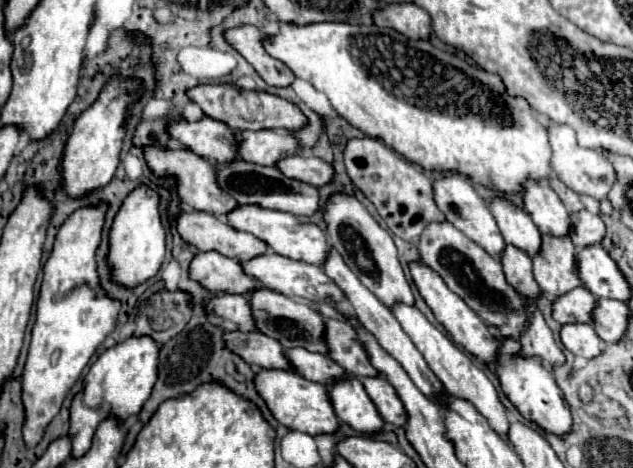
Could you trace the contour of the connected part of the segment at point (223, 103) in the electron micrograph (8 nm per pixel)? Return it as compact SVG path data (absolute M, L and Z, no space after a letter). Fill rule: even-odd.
M201 84L189 90L189 98L201 106L201 110L215 120L229 124L235 130L301 130L309 124L307 116L289 100L267 94L267 92L247 92L233 84Z

